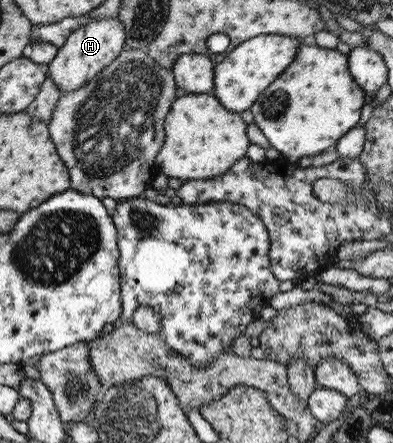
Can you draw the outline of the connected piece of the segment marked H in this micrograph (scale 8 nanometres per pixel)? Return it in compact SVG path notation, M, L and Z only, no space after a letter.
M118 16L106 19L90 19L72 31L64 44L57 47L56 54L47 64L47 76L56 85L59 93L74 91L94 78L112 59L116 58L125 46L124 27Z

